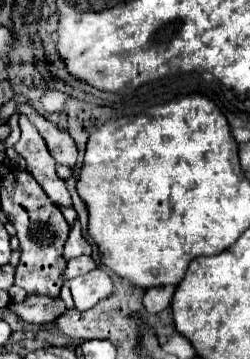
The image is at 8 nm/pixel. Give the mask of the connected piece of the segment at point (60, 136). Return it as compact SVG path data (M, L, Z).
M20 106L18 112L26 114L32 120L32 124L38 128L42 138L46 140L46 146L48 146L52 158L58 164L64 164L64 166L70 166L70 168L76 166L76 156L78 156L76 144L74 144L72 136L64 128L60 128L54 122L50 122L48 118L40 116L32 106Z

